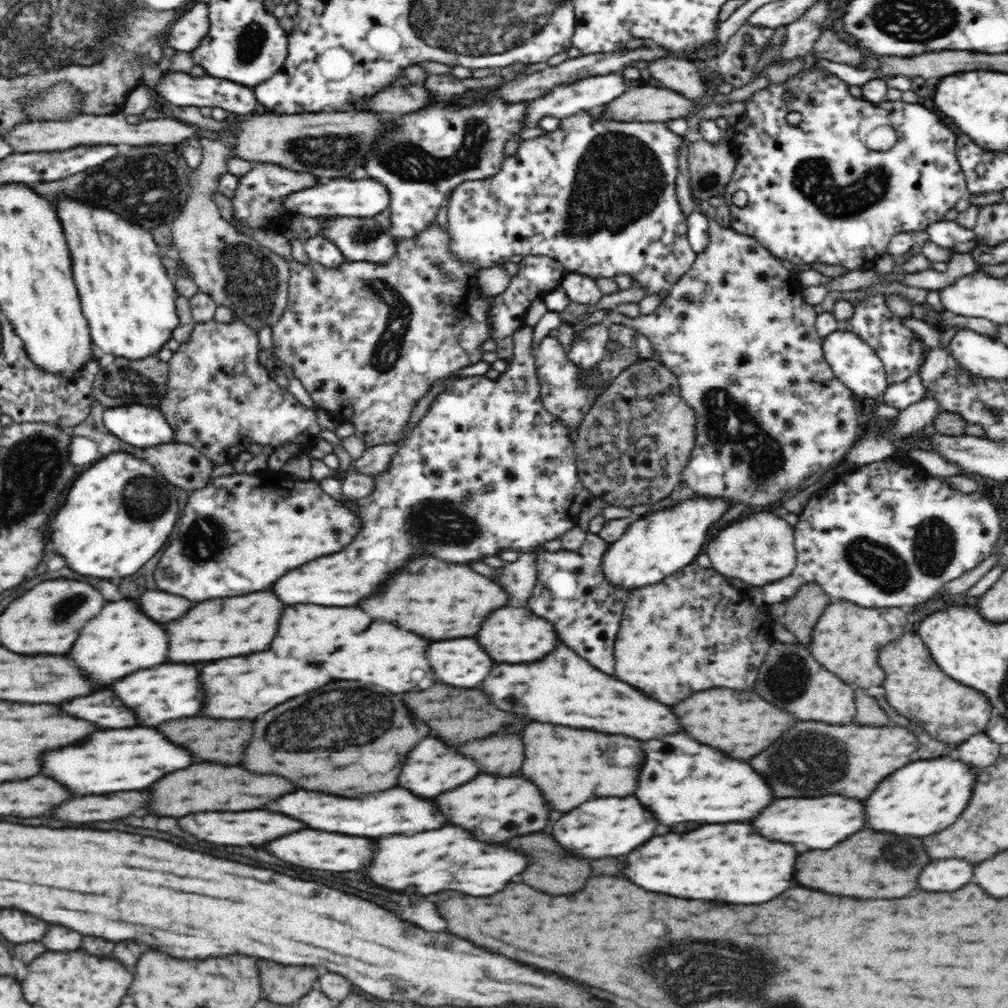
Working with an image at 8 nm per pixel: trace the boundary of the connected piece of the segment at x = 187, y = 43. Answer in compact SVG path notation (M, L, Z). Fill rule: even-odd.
M207 2L192 6L184 16L180 16L174 26L162 36L162 44L175 52L190 52L207 36L209 20Z

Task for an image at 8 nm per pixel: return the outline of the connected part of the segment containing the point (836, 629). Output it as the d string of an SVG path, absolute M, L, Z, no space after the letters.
M832 601L812 632L814 640L811 637L808 650L812 650L814 658L830 672L840 676L856 676L852 678L854 684L872 688L884 682L884 672L880 672L880 664L876 664L880 648L892 640L898 640L904 634L904 626L906 612L902 608L860 608L860 605L848 601Z

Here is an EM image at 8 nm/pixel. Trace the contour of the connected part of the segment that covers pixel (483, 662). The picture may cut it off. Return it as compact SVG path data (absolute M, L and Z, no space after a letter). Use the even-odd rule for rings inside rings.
M472 638L432 644L430 660L442 682L462 689L476 689L488 676L488 664L492 664L492 658Z

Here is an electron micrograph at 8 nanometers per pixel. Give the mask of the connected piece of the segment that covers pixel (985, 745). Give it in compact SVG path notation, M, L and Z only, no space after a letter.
M988 733L976 734L960 743L960 750L955 755L964 763L972 765L977 769L993 765L1000 754L1000 743L994 742Z

